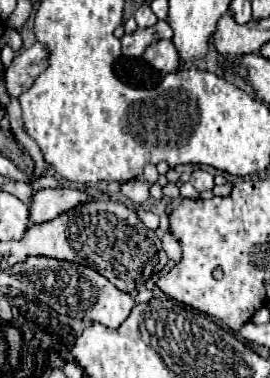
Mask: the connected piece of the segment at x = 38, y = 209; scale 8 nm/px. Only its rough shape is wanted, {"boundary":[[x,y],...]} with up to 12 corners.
{"boundary":[[77,188],[33,192],[31,222],[41,224],[95,198]]}

